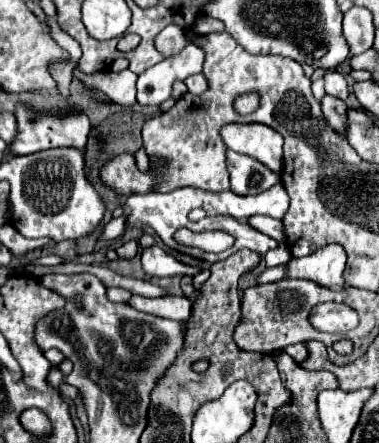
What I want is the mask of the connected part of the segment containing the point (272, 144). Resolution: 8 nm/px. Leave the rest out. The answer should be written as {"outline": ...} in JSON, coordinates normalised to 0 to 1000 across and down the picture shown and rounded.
{"outline":[[[689,278],[668,282],[594,282],[583,291],[594,327],[625,345],[657,350],[741,395],[747,381],[747,309]]]}

